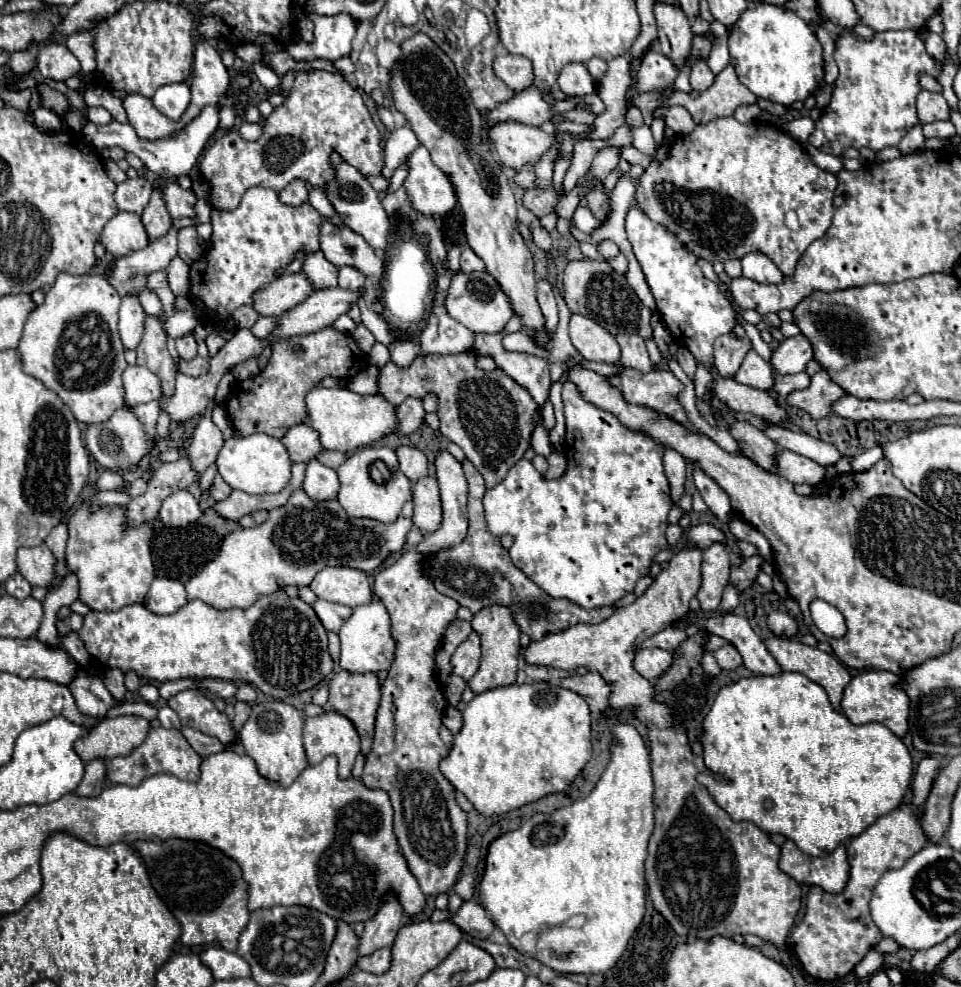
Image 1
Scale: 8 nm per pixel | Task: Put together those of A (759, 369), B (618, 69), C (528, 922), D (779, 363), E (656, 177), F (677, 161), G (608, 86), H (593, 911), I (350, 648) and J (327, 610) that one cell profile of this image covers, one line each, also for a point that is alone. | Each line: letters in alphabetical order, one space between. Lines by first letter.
A
B G
C H
D
E F
I
J

